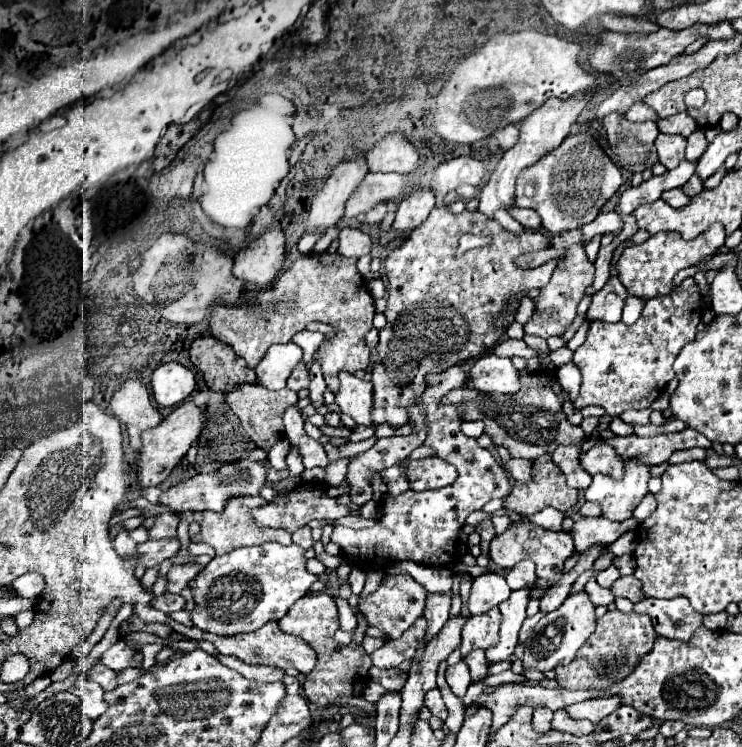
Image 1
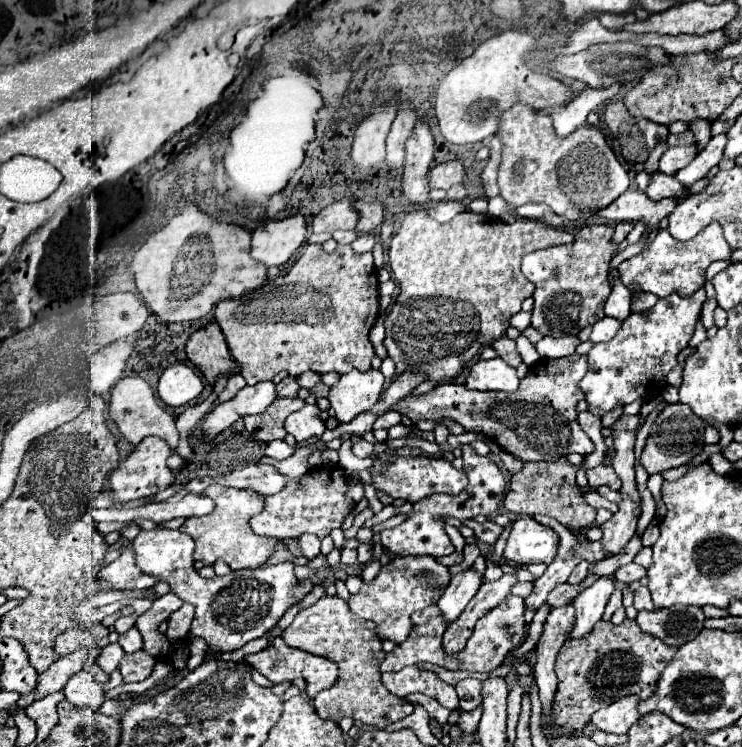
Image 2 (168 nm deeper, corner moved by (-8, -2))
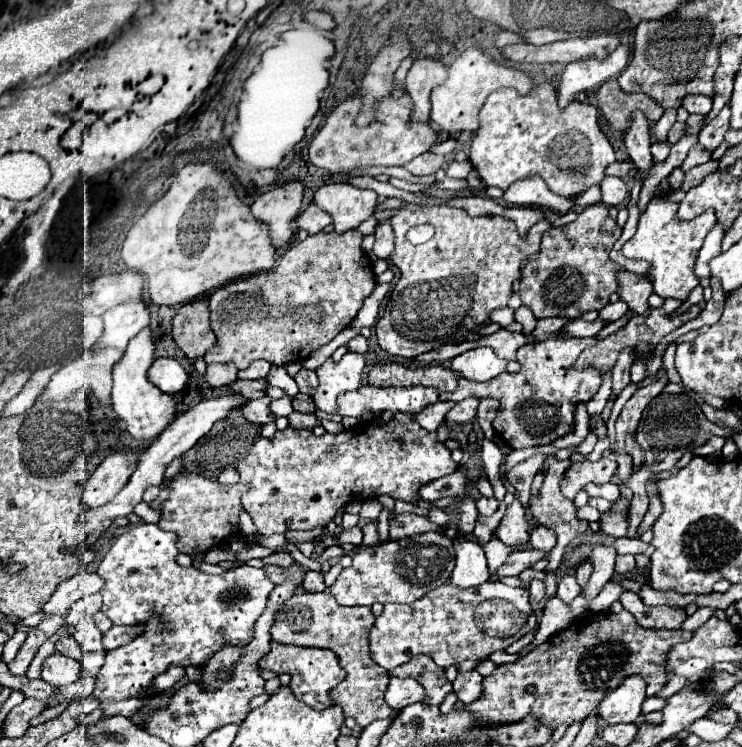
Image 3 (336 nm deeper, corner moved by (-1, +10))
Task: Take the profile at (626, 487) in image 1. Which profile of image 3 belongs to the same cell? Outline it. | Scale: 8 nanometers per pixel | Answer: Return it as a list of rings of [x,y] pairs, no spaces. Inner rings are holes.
[[[610,482],[605,484],[589,483],[586,486],[589,497],[601,497],[610,502],[615,502],[620,496],[619,486]]]

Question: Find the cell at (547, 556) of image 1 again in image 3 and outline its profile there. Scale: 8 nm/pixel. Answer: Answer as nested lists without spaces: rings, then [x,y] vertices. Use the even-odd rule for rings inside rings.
[[[514,500],[506,508],[506,514],[504,514],[500,526],[496,528],[496,536],[506,546],[518,548],[518,546],[524,546],[530,542],[530,534],[532,534],[532,524],[524,516],[524,506],[518,500]]]

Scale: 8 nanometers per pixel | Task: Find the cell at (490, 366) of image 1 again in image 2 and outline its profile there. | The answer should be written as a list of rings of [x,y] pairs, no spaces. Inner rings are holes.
[[[479,360],[471,366],[471,372],[465,380],[469,390],[503,390],[515,392],[519,388],[519,378],[515,368],[511,368],[505,360]]]

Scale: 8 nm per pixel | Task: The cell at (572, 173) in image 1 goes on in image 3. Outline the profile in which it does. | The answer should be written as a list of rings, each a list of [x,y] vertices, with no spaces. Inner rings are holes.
[[[550,84],[536,86],[526,96],[514,88],[500,88],[486,98],[478,120],[480,128],[470,148],[470,162],[488,186],[508,190],[516,180],[540,176],[554,194],[568,198],[600,186],[606,168],[616,162],[610,142],[598,126],[598,110],[582,102],[560,110]]]

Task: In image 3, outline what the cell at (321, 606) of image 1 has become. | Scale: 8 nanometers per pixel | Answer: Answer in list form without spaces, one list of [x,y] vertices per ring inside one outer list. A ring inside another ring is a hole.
[[[298,592],[278,610],[276,622],[270,630],[272,640],[280,644],[328,648],[338,656],[340,666],[346,670],[346,678],[334,690],[330,690],[330,700],[334,702],[334,706],[340,706],[344,710],[344,716],[354,716],[362,728],[372,720],[388,718],[392,714],[390,706],[384,700],[388,672],[372,660],[368,650],[368,634],[372,626],[374,616],[368,606],[340,606],[328,592]]]

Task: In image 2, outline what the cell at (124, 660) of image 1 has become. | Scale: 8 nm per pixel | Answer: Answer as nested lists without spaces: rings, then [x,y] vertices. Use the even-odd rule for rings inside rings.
[[[113,642],[113,644],[107,644],[107,646],[103,646],[101,648],[101,654],[99,654],[99,658],[97,658],[97,664],[101,666],[101,670],[103,672],[113,672],[115,668],[117,668],[117,664],[119,664],[119,660],[123,658],[123,648],[117,644],[117,642]]]

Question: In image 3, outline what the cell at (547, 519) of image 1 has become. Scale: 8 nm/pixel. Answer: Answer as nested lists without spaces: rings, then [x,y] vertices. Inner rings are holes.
[[[566,574],[566,576],[562,576],[562,578],[558,580],[558,598],[560,598],[562,602],[574,600],[574,598],[578,596],[578,592],[580,592],[580,586],[578,586],[574,574]]]

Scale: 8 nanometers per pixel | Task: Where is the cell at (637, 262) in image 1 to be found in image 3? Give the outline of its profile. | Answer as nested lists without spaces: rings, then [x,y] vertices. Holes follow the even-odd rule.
[[[654,198],[648,204],[646,212],[640,216],[638,232],[622,246],[620,254],[624,254],[626,258],[644,260],[650,264],[648,276],[652,278],[656,294],[660,294],[662,298],[674,296],[678,300],[686,300],[688,292],[698,286],[698,276],[694,274],[694,262],[706,234],[716,224],[716,216],[712,210],[706,210],[694,220],[682,222],[676,218],[676,210],[678,210],[676,204],[670,204],[664,198]]]

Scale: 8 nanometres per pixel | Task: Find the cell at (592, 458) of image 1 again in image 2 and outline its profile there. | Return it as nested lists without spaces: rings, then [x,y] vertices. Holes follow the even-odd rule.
[[[597,466],[597,468],[589,468],[587,472],[587,480],[591,488],[599,488],[599,486],[609,486],[613,490],[621,488],[621,480],[617,480],[617,474],[613,472],[611,466]]]

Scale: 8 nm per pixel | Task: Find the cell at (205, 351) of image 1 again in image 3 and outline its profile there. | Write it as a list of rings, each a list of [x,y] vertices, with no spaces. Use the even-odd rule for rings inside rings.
[[[196,300],[182,306],[174,316],[172,324],[174,324],[172,332],[174,340],[190,362],[204,358],[206,350],[210,350],[216,344],[216,336],[210,328],[210,314],[206,300]]]

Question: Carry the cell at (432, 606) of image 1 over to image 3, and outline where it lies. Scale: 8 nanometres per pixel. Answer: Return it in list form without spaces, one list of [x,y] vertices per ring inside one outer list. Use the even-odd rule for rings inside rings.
[[[460,540],[454,544],[454,550],[456,550],[456,568],[452,570],[448,584],[466,590],[476,588],[490,578],[486,556],[480,544],[472,540]]]

